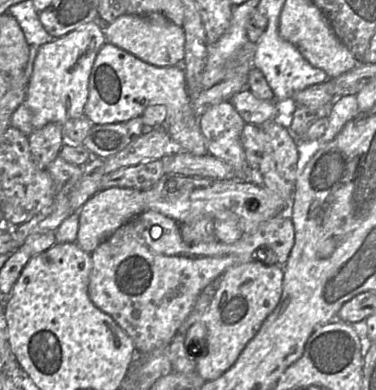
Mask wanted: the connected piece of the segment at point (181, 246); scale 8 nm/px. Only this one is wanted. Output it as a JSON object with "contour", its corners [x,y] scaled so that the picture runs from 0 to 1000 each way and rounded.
{"contour":[[[386,538],[290,600],[242,649],[245,687],[234,754],[247,779],[293,808],[351,867],[367,908],[396,908],[447,890],[503,810],[527,756],[614,685],[689,669],[707,679],[755,682],[785,621],[782,579],[763,546],[694,572],[686,585],[620,626],[572,618],[503,628],[484,613],[479,577],[410,538]]]}

